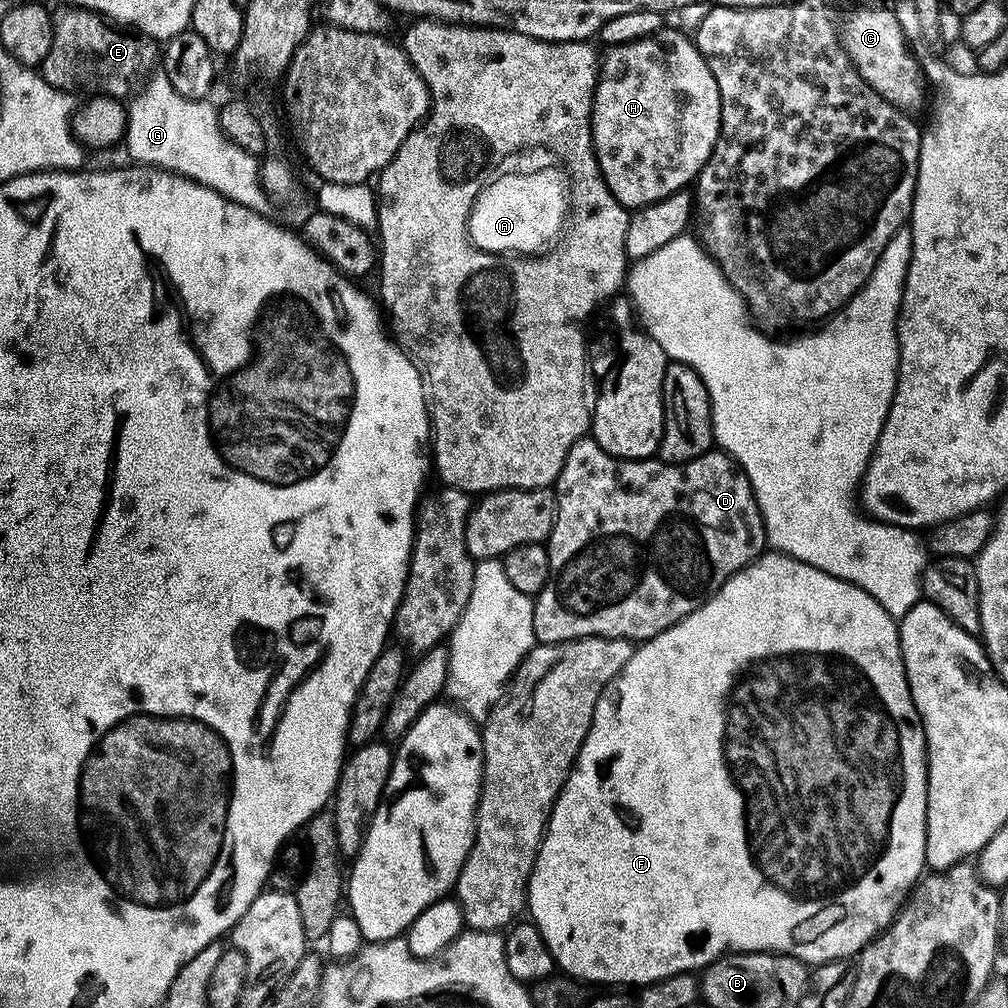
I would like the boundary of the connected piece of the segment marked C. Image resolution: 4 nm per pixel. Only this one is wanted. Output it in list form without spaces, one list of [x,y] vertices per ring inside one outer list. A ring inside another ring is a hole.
[[[856,8],[844,20],[844,25],[839,25],[838,36],[842,41],[846,54],[852,59],[853,66],[858,70],[861,78],[877,92],[882,99],[891,104],[893,108],[901,109],[909,114],[915,113],[915,108],[925,107],[926,81],[924,69],[919,59],[912,57],[908,49],[909,37],[905,36],[895,11],[888,8]]]

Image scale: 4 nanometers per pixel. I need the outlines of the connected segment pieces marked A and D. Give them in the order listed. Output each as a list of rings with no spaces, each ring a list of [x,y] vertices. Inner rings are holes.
[[[559,167],[556,168],[508,172],[489,184],[487,181],[476,195],[476,200],[472,203],[472,213],[468,215],[468,239],[483,252],[543,253],[561,235],[570,212],[568,177]]]
[[[585,438],[570,446],[570,454],[566,454],[566,462],[558,474],[554,485],[556,493],[556,521],[554,530],[546,541],[550,558],[550,578],[548,584],[534,600],[534,623],[537,637],[546,644],[561,644],[567,640],[581,640],[583,636],[605,636],[611,640],[630,640],[643,642],[653,640],[670,626],[674,626],[682,618],[686,618],[698,606],[702,606],[721,588],[730,577],[741,572],[764,555],[766,537],[764,535],[764,519],[756,501],[754,490],[746,478],[744,471],[736,461],[723,450],[709,450],[698,458],[685,464],[665,464],[659,458],[647,460],[619,460],[611,456],[598,442]]]

